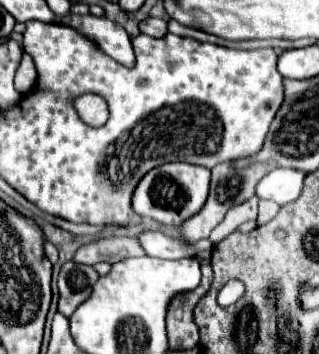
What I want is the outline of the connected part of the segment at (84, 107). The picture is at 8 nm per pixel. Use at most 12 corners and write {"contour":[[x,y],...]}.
{"contour":[[84,94],[74,100],[82,120],[104,125],[108,105],[100,96]]}

